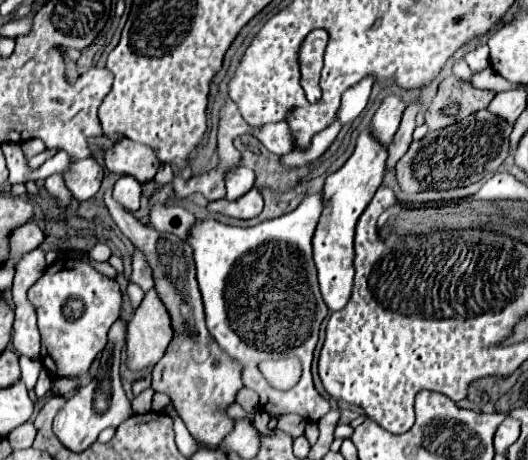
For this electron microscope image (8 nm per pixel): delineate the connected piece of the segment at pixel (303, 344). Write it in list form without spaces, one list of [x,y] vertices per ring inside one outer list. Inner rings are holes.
[[[322,194],[308,196],[292,214],[252,228],[226,226],[214,220],[196,222],[188,244],[194,248],[196,278],[204,298],[206,326],[218,346],[242,364],[242,382],[260,396],[260,410],[272,418],[298,414],[320,420],[330,404],[314,390],[310,364],[318,330],[328,314],[320,296],[312,262],[312,234],[322,212]],[[294,356],[302,362],[302,378],[290,392],[272,388],[258,370],[262,360]]]

